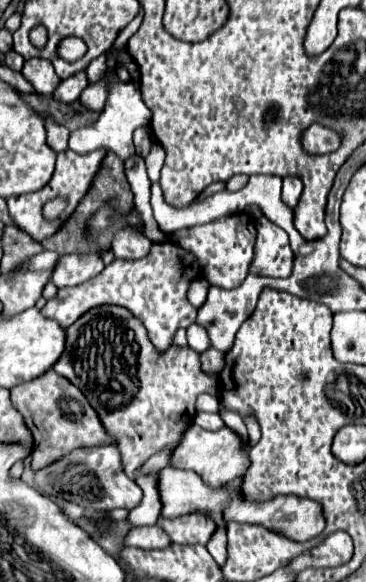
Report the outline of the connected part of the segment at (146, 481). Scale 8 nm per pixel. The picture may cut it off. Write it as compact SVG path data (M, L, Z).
M138 475L136 483L142 487L144 497L142 497L142 503L128 513L128 523L136 525L136 527L154 525L156 519L160 517L160 509L162 509L160 495L156 489L156 475L148 475L148 477Z

